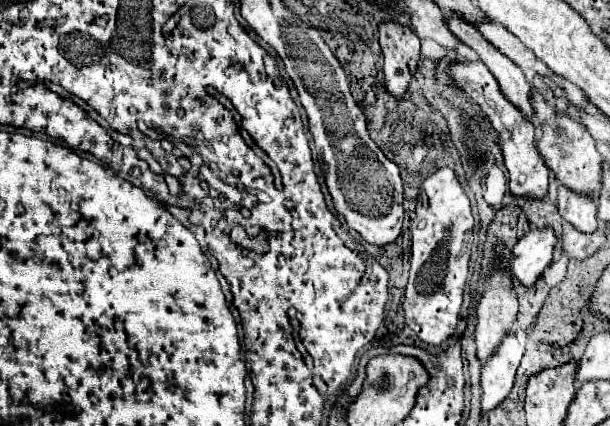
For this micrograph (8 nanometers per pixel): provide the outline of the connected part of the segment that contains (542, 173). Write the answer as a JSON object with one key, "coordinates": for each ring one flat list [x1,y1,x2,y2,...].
{"coordinates":[[451,61,449,63,449,77,453,83,465,87,465,93,481,107,481,113,491,121,493,129,499,133,499,145,503,147,505,167,509,169,509,193,513,197,525,197,525,199,543,199,547,197,549,187,549,169,543,163,543,157,539,155,535,147,535,135,533,135,533,123,527,121,521,111,511,105,501,89,497,79,481,61]]}

